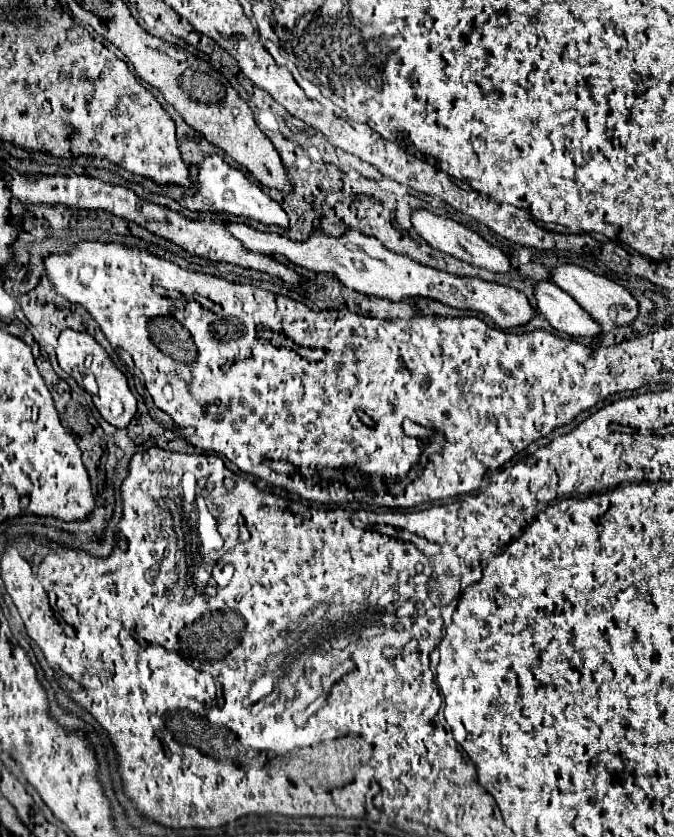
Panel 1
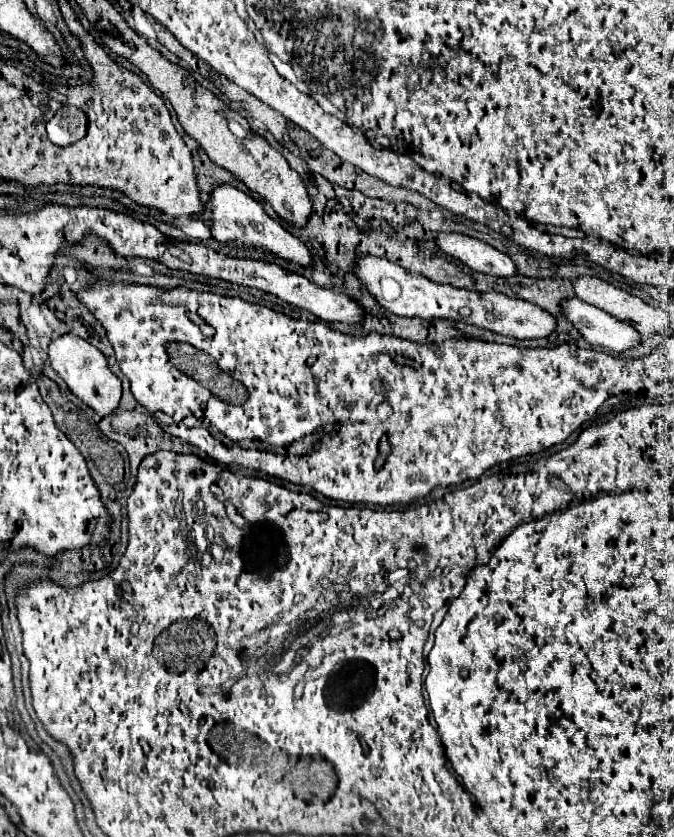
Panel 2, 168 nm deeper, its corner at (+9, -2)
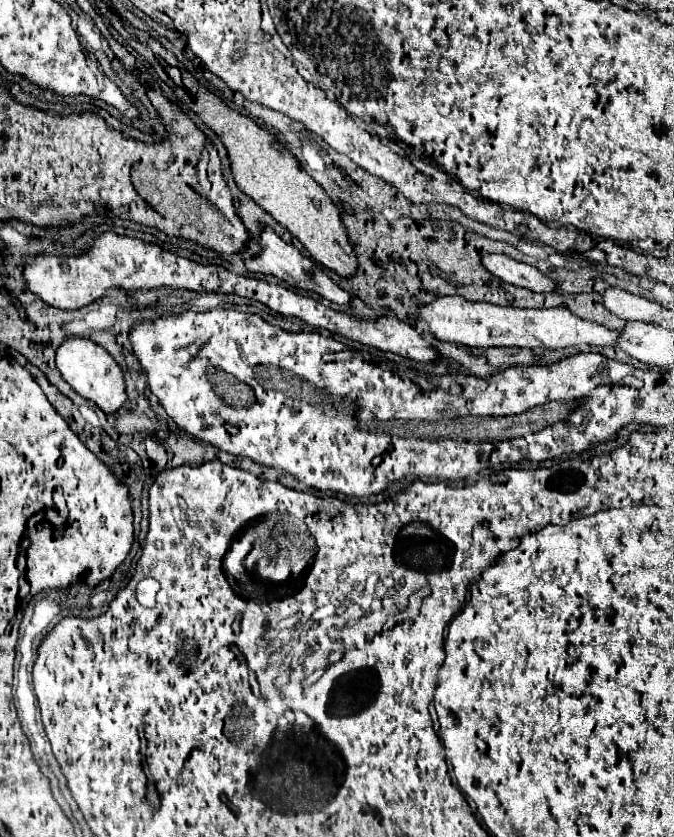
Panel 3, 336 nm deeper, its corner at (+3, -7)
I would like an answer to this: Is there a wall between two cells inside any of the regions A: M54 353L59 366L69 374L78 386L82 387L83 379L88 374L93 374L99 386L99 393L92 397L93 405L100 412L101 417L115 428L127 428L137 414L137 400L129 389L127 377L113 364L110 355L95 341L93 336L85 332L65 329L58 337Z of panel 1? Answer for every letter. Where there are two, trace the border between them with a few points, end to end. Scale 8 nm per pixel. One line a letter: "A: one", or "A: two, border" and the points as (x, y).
A: one

